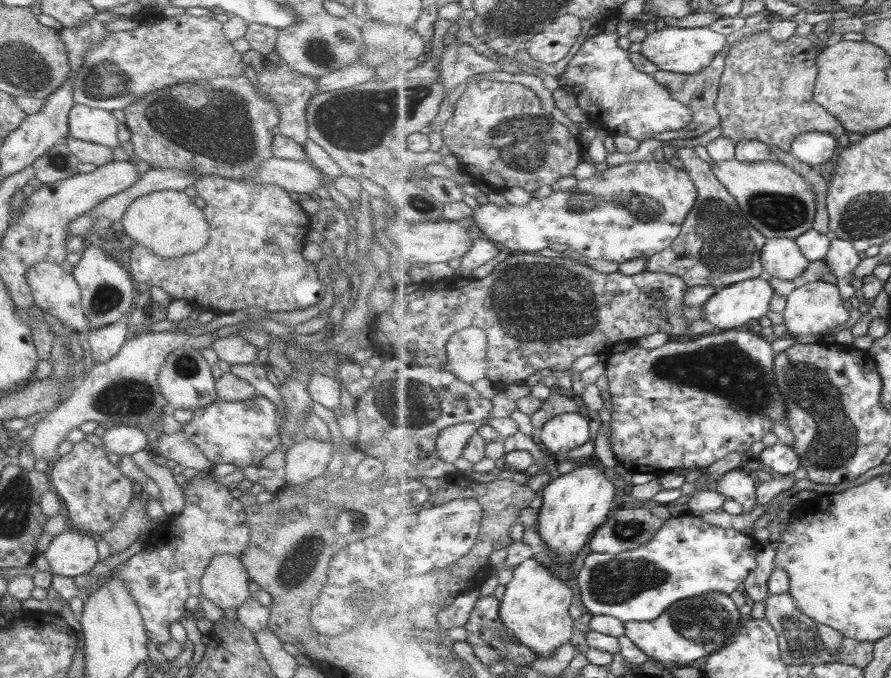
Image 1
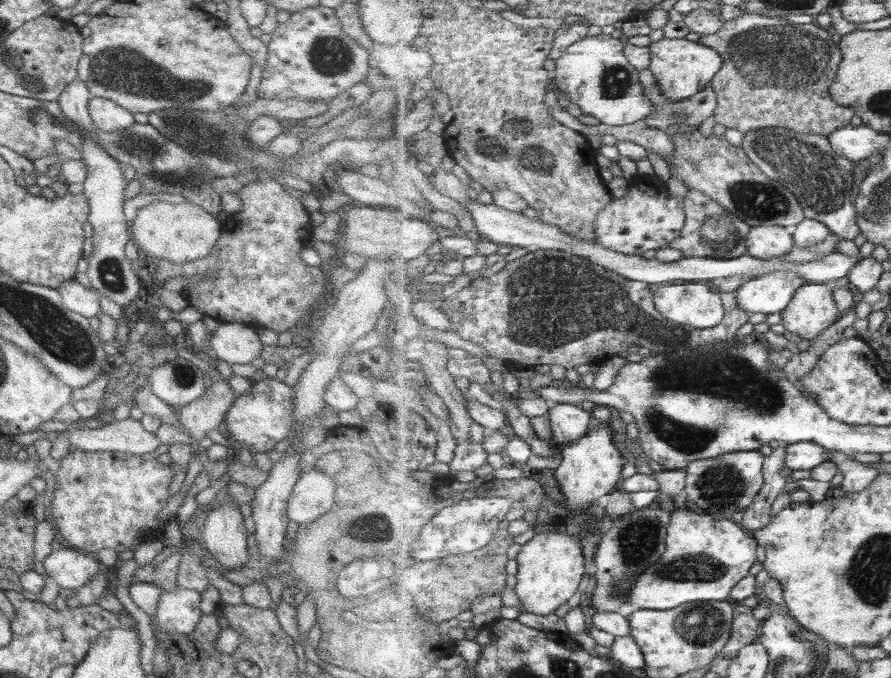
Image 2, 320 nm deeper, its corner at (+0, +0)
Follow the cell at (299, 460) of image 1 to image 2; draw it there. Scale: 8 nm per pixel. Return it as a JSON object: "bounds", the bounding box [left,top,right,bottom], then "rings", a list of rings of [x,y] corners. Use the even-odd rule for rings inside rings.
{"bounds":[286,470,333,525],"rings":[[[308,470],[299,473],[286,504],[286,518],[299,525],[317,521],[323,512],[329,510],[333,496],[333,482]]]}

